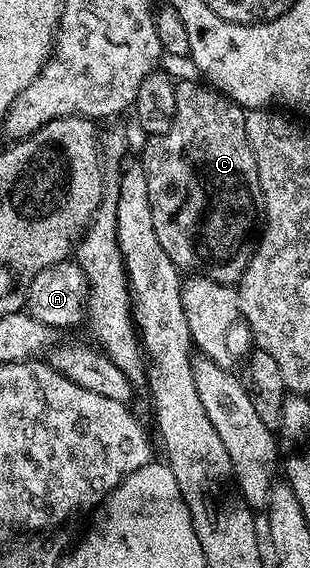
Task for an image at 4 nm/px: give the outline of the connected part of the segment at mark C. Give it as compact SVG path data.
M203 81L176 86L176 118L165 134L154 134L144 146L142 165L149 189L154 230L166 255L181 272L191 272L210 281L239 283L262 230L262 199L258 167L246 138L245 107Z

